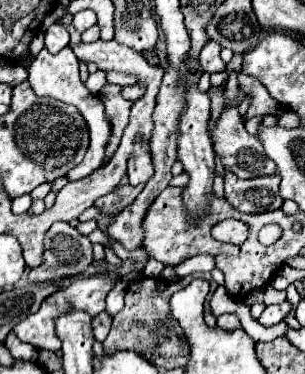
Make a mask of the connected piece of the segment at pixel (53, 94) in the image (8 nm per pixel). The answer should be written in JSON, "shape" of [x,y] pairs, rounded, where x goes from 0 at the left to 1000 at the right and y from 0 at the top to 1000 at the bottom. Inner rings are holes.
{"shape":[[[216,123],[190,144],[164,144],[151,128],[138,128],[131,144],[111,155],[111,166],[92,182],[92,219],[98,219],[105,241],[125,257],[164,257],[164,262],[184,262],[184,267],[203,267],[216,278],[249,283],[262,294],[262,305],[275,310],[275,321],[289,326],[289,342],[295,342],[295,396],[282,406],[275,428],[216,465],[223,487],[282,476],[308,455],[321,455],[321,444],[328,444],[328,433],[341,422],[341,401],[348,401],[354,369],[361,369],[361,326],[354,326],[354,316],[341,305],[341,278],[328,273],[328,262],[315,251],[302,251],[302,246],[282,241],[282,230],[269,225],[256,193],[249,193],[249,171],[256,171],[256,155],[230,134],[230,123]]]}

